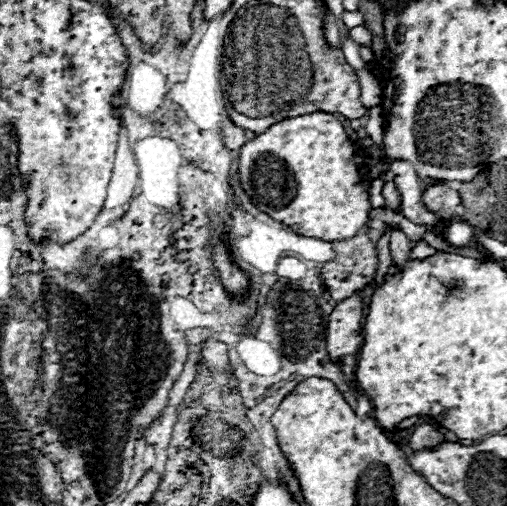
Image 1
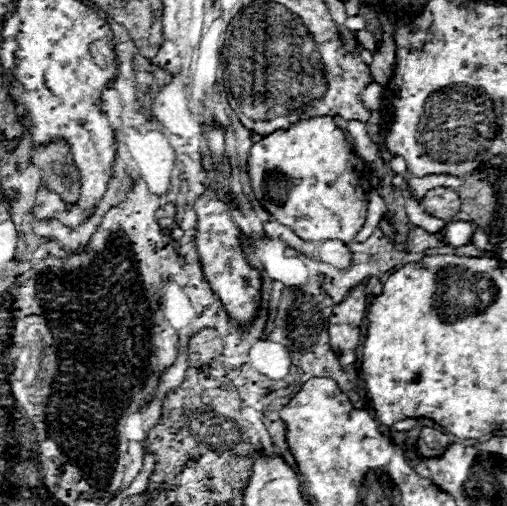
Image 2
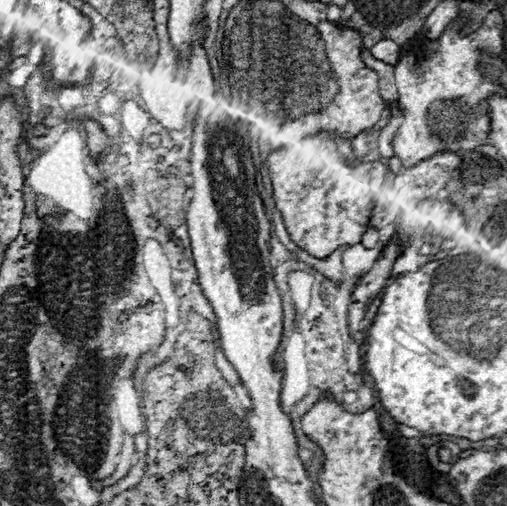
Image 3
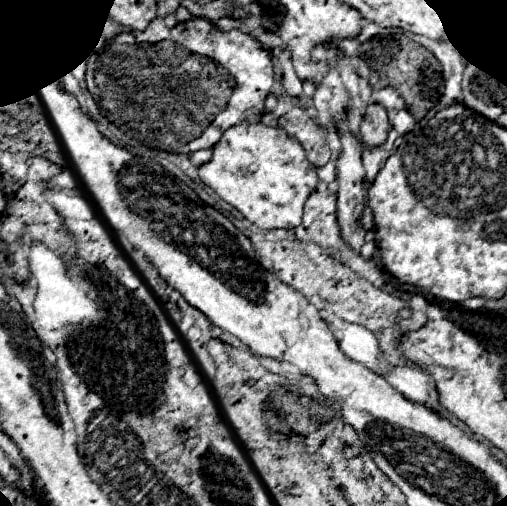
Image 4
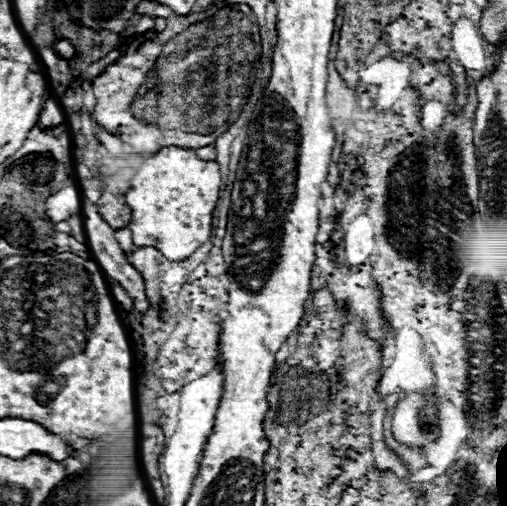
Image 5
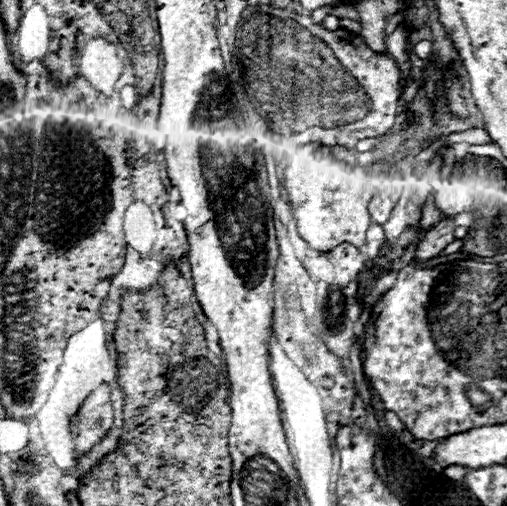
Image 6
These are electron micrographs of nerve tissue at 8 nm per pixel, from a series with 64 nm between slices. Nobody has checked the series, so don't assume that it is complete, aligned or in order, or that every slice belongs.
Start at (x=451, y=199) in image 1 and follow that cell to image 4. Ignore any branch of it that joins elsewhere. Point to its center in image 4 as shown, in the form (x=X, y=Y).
(x=374, y=124)

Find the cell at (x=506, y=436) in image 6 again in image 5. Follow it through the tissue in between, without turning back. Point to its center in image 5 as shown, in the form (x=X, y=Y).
(x=13, y=438)

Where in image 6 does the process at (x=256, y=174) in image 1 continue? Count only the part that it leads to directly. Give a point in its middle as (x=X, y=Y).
(x=331, y=198)

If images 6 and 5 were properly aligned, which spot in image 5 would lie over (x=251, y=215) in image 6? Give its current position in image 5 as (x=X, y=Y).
(x=248, y=218)

